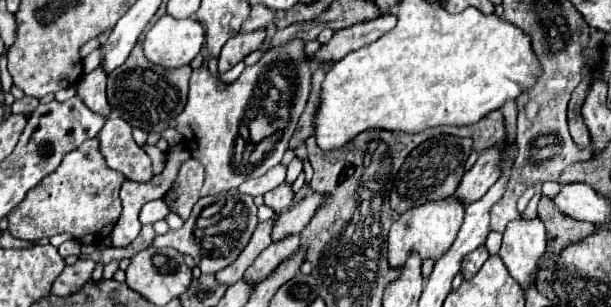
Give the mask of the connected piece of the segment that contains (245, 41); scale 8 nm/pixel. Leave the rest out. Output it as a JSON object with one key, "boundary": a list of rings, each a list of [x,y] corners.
{"boundary":[[[254,30],[254,32],[246,32],[246,34],[236,34],[234,38],[230,38],[218,58],[218,70],[226,72],[232,66],[236,66],[240,60],[244,60],[244,56],[248,56],[250,52],[258,50],[260,44],[266,38],[266,30]]]}

